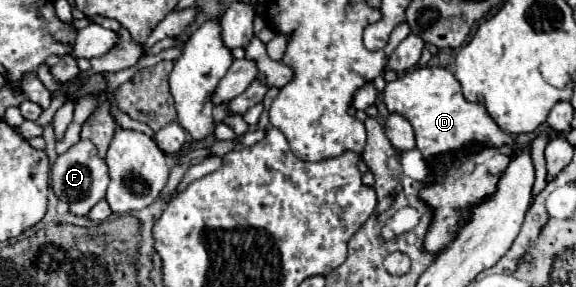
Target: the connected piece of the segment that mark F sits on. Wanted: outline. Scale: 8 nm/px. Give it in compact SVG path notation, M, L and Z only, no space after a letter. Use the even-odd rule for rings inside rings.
M79 141L73 145L69 151L57 157L53 169L51 169L51 187L55 195L69 205L69 211L85 217L95 203L99 203L105 197L109 185L109 175L107 175L107 165L105 161L97 155L97 149L91 141Z

